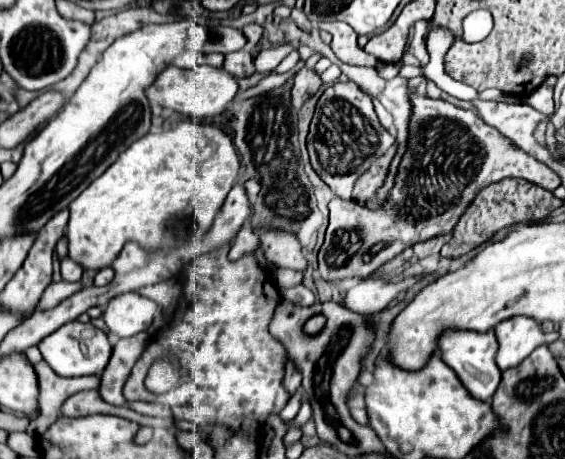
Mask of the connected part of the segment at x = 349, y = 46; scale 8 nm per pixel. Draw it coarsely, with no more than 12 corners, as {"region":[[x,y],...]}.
{"region":[[343,21],[319,23],[333,35],[341,63],[375,67],[377,59],[357,45],[357,33]]}

